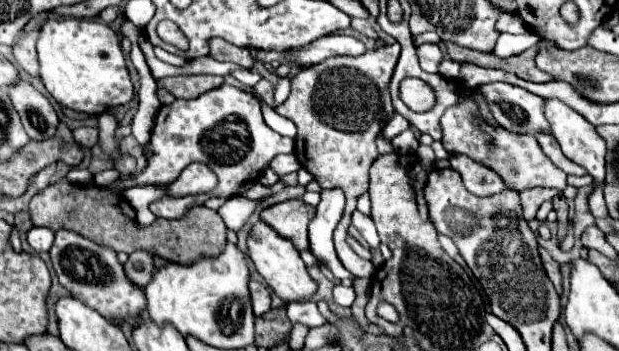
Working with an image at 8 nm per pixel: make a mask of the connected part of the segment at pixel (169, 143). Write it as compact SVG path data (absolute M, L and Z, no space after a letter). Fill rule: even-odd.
M223 84L220 88L206 92L194 100L174 100L170 106L162 106L156 116L156 126L150 136L150 154L148 166L142 174L128 176L118 180L120 190L128 190L132 186L166 186L174 182L180 172L190 162L204 162L212 172L218 176L218 184L212 192L198 194L198 196L162 196L150 204L154 216L160 218L182 218L186 210L202 204L212 196L230 198L238 192L238 188L246 182L258 180L260 170L272 162L276 154L292 154L294 140L280 136L272 128L266 126L262 118L260 100L254 94L240 92L238 88Z

